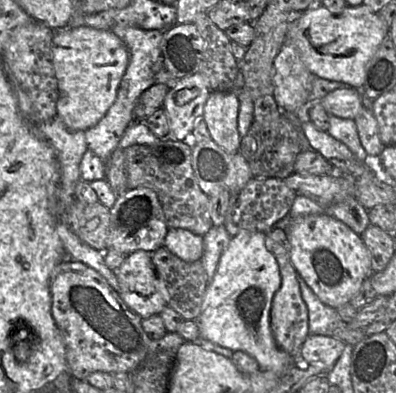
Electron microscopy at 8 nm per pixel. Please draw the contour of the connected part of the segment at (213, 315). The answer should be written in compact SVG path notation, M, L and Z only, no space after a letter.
M242 230L231 238L206 288L201 311L195 321L201 338L233 352L244 351L257 360L261 370L283 375L295 365L296 359L277 346L271 332L270 309L281 286L281 275L265 239L265 232L249 230Z

